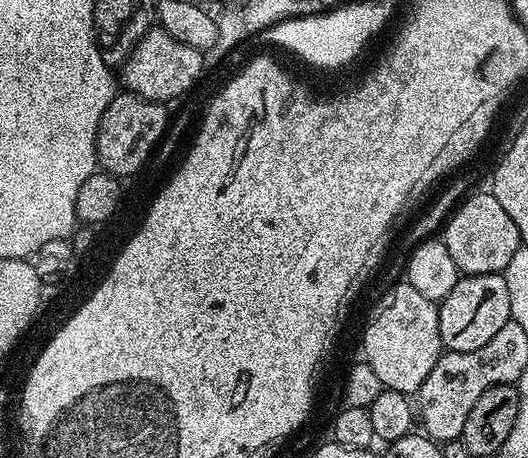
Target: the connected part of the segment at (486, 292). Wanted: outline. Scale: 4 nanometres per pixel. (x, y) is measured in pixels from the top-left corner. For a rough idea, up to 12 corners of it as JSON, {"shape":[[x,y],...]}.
{"shape":[[504,273],[461,276],[439,302],[445,350],[475,352],[511,321]]}

